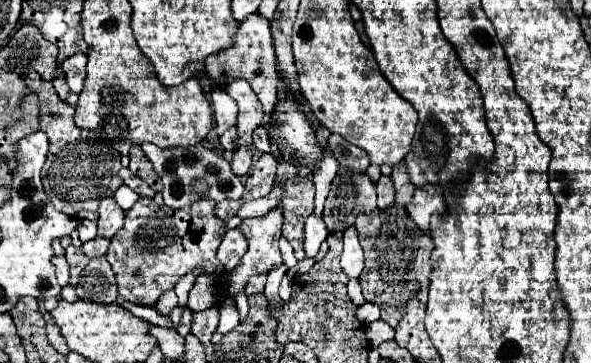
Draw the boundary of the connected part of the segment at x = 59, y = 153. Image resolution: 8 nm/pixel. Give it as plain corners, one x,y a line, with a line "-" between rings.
30,71
22,75
26,89
30,93
36,93
40,99
40,131
44,131
50,139
50,153
44,163
44,189
48,193
48,199
52,205
74,217
74,219
98,219
98,203
104,197
112,197
114,191
122,185
122,179
118,175
120,171
120,153
106,145
96,133
78,129
72,115
74,109
64,103
58,95
52,83
42,81
38,73

